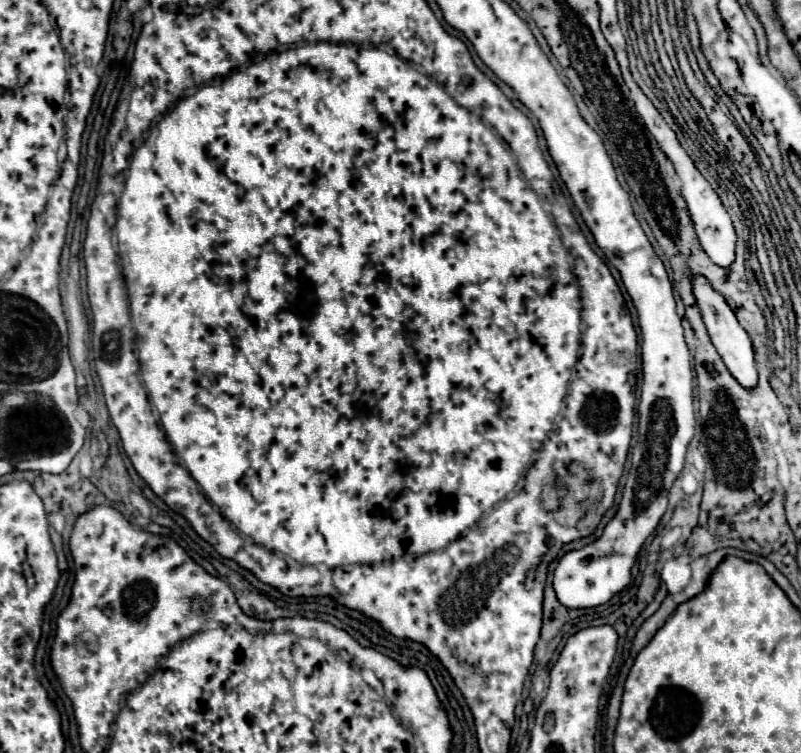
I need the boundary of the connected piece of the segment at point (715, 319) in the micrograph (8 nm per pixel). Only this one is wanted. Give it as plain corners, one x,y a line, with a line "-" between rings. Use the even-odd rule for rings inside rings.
695,277
693,279
693,293
697,297
697,303
703,311
703,321
707,325
707,331
711,335
711,341
717,349
717,353
721,355
721,359
725,361
727,369
731,371
731,375
745,387
745,389
753,389
757,387
757,369
755,369
755,357
753,357
753,347
751,347
751,339
745,333
745,329
737,323
737,317
733,315
733,311
729,309
729,305
725,303
725,299
715,293
711,289
711,285
703,279
703,277

